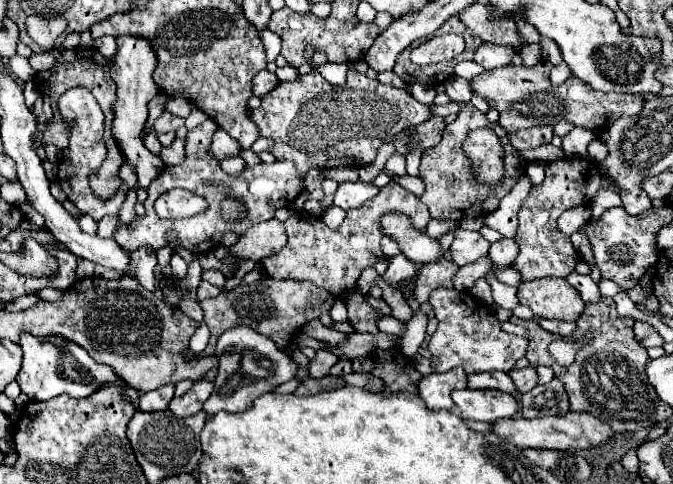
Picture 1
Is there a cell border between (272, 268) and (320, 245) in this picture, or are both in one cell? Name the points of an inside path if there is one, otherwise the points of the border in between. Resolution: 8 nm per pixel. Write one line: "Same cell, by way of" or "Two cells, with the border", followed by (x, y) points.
Same cell, by way of (299, 257)

